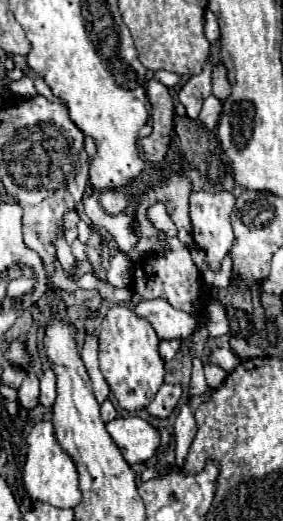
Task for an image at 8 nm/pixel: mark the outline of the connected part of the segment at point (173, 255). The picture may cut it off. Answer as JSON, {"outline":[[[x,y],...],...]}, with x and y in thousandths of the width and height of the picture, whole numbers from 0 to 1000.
{"outline":[[[555,390],[527,401],[527,420],[541,424],[541,432],[555,440],[569,440],[590,451],[590,466],[597,466],[597,482],[590,486],[534,486],[519,489],[519,497],[498,497],[477,505],[477,562],[498,566],[505,574],[583,574],[597,578],[618,593],[647,593],[661,601],[703,601],[710,585],[696,585],[703,574],[703,555],[710,555],[710,532],[703,520],[675,497],[675,486],[633,466],[625,451],[618,451],[618,432],[604,424],[604,417],[583,405],[576,390]]]}

